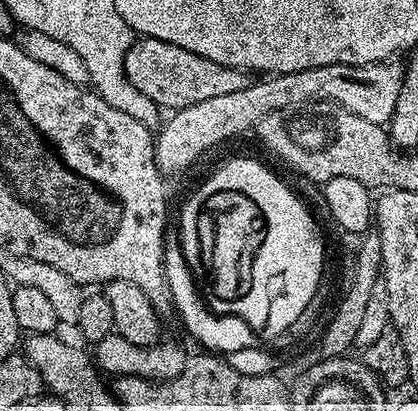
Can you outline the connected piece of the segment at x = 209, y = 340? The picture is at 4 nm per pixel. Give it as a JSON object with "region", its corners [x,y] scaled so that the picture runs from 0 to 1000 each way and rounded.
{"region":[[[404,560],[395,567],[395,664],[400,686],[409,696],[414,718],[414,747],[421,766],[433,766],[438,786],[452,796],[452,808],[483,837],[483,849],[510,861],[541,861],[553,854],[591,852],[627,830],[627,813],[610,803],[603,788],[593,788],[572,764],[533,764],[533,754],[519,752],[500,720],[488,720],[476,698],[476,667],[452,652],[443,635],[443,611],[431,572],[421,562]]]}

